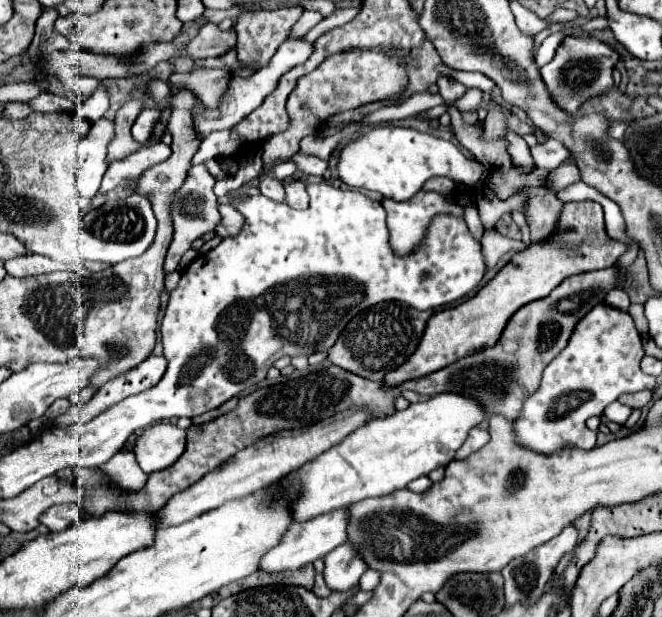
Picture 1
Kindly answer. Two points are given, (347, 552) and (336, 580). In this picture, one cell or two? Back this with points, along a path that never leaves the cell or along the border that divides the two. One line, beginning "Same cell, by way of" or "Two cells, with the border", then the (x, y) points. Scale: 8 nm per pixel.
Same cell, by way of (332, 562)

